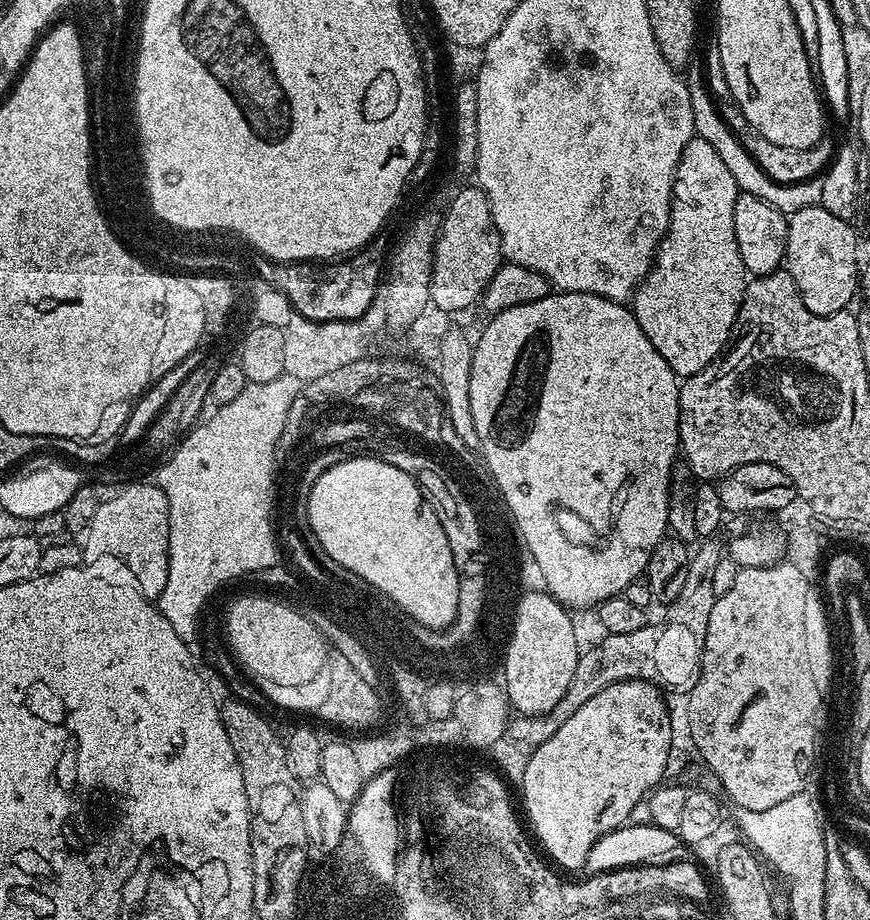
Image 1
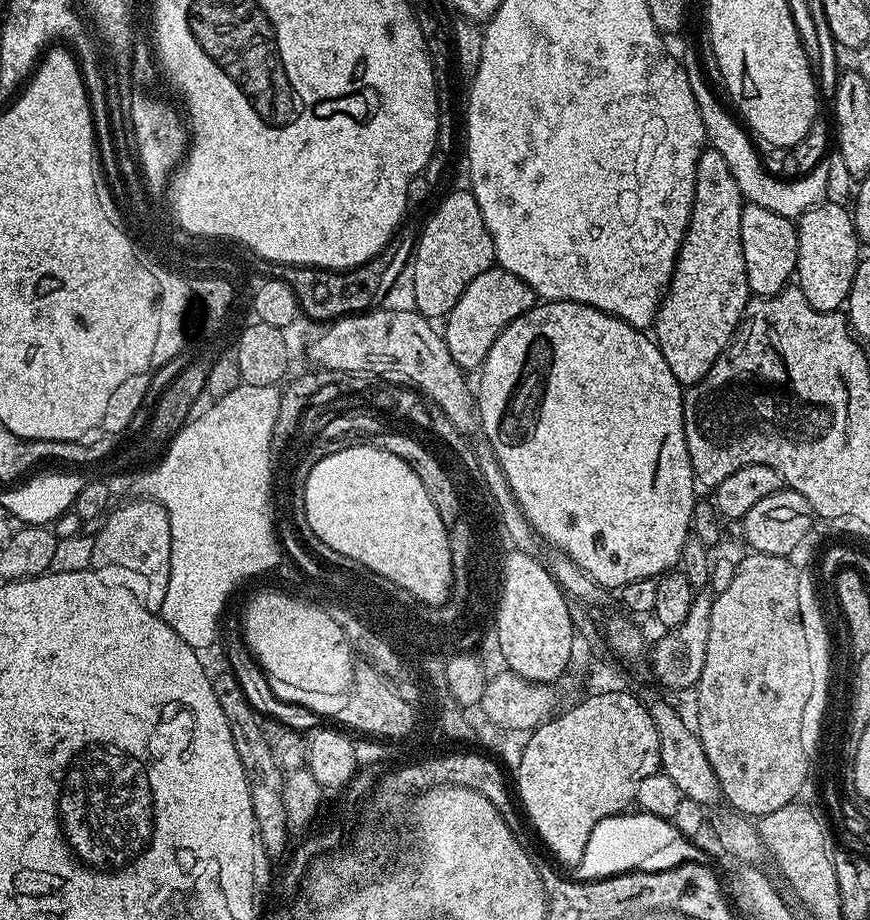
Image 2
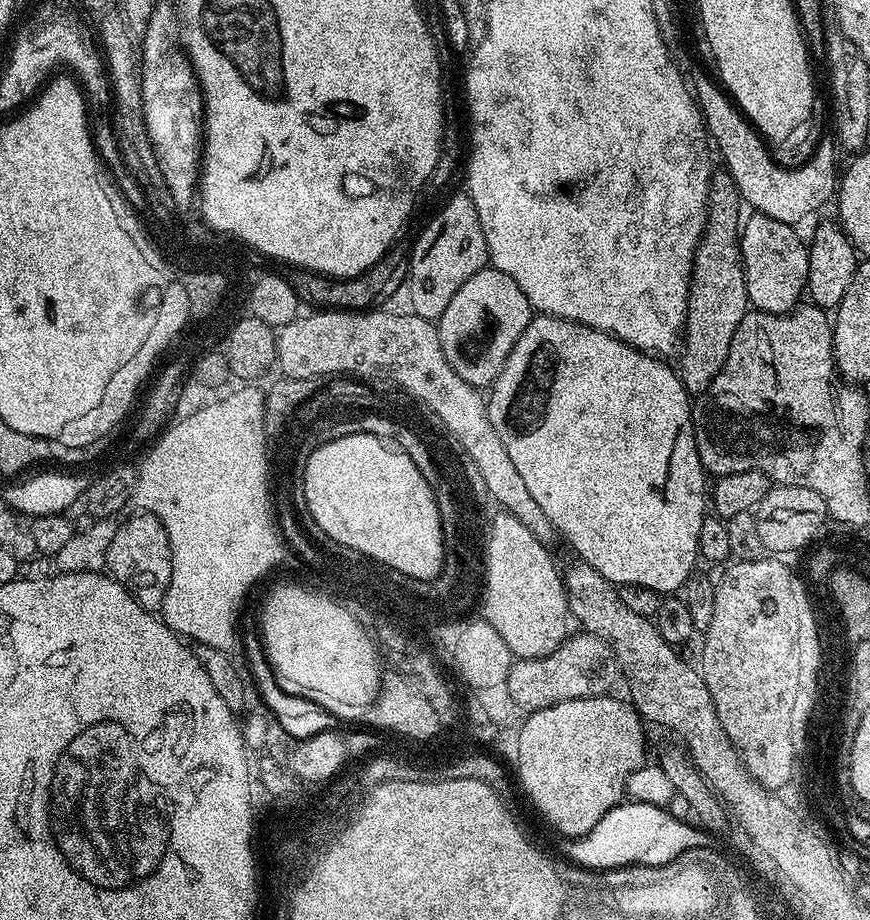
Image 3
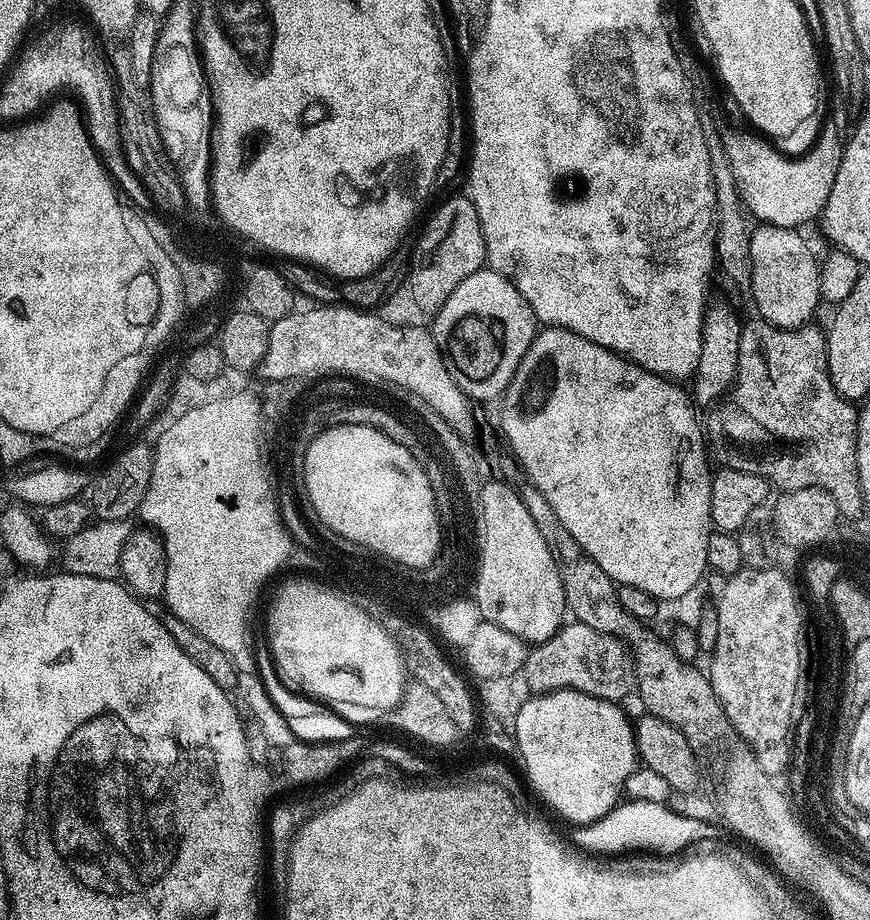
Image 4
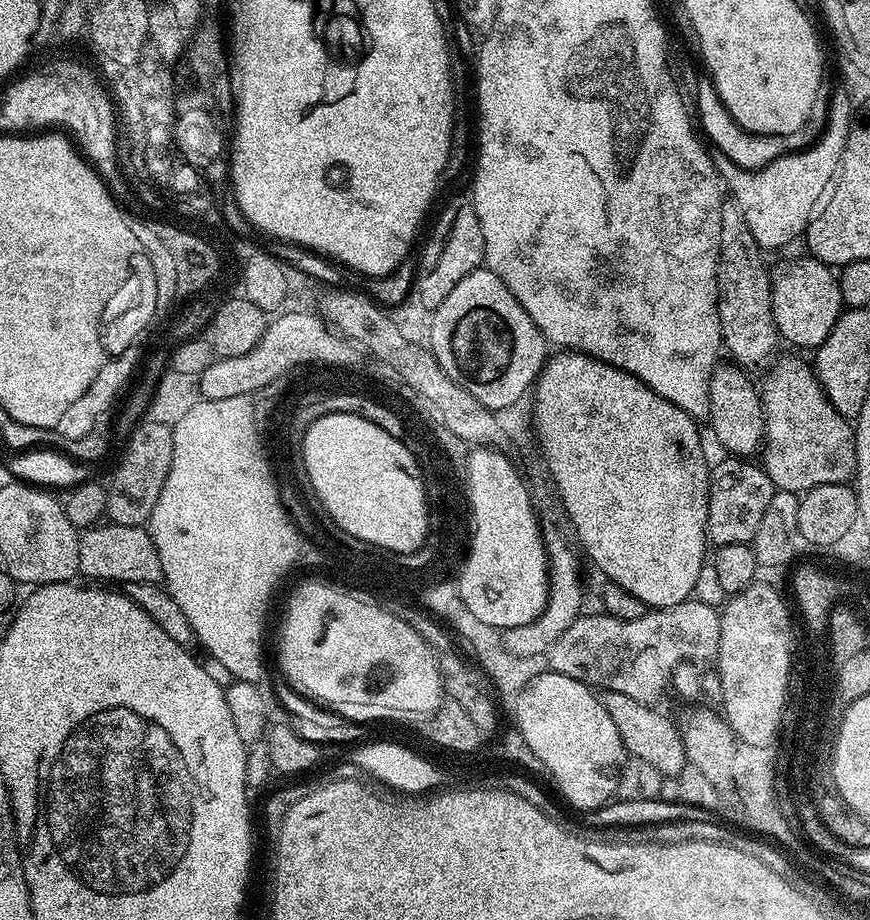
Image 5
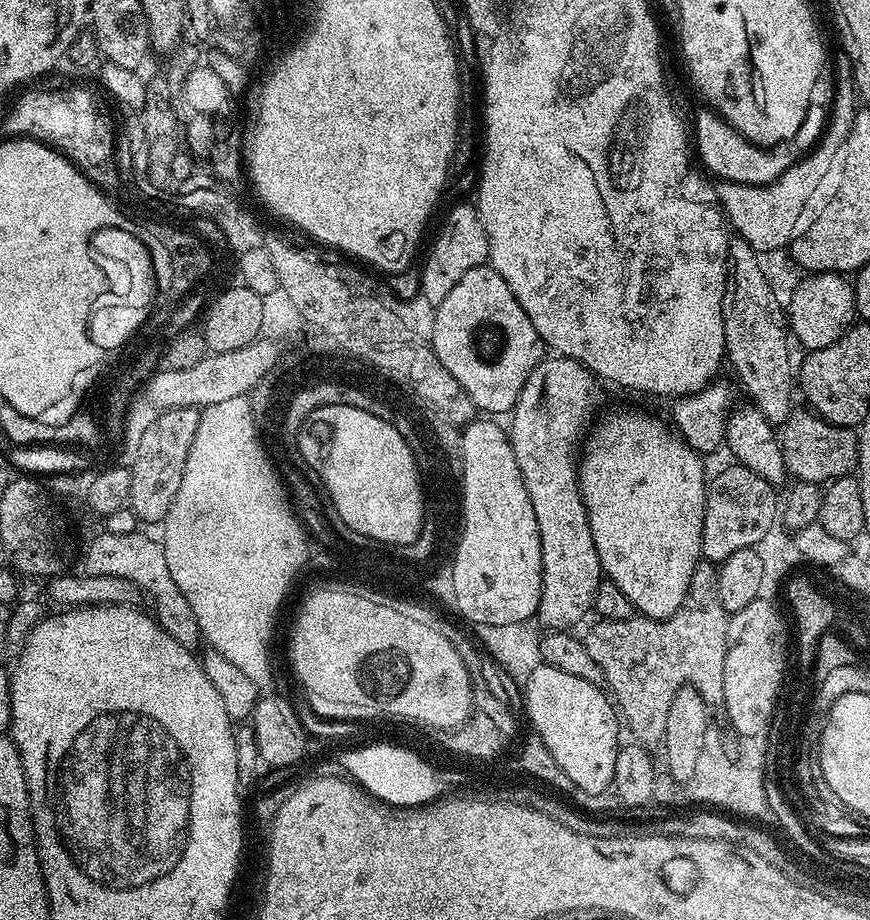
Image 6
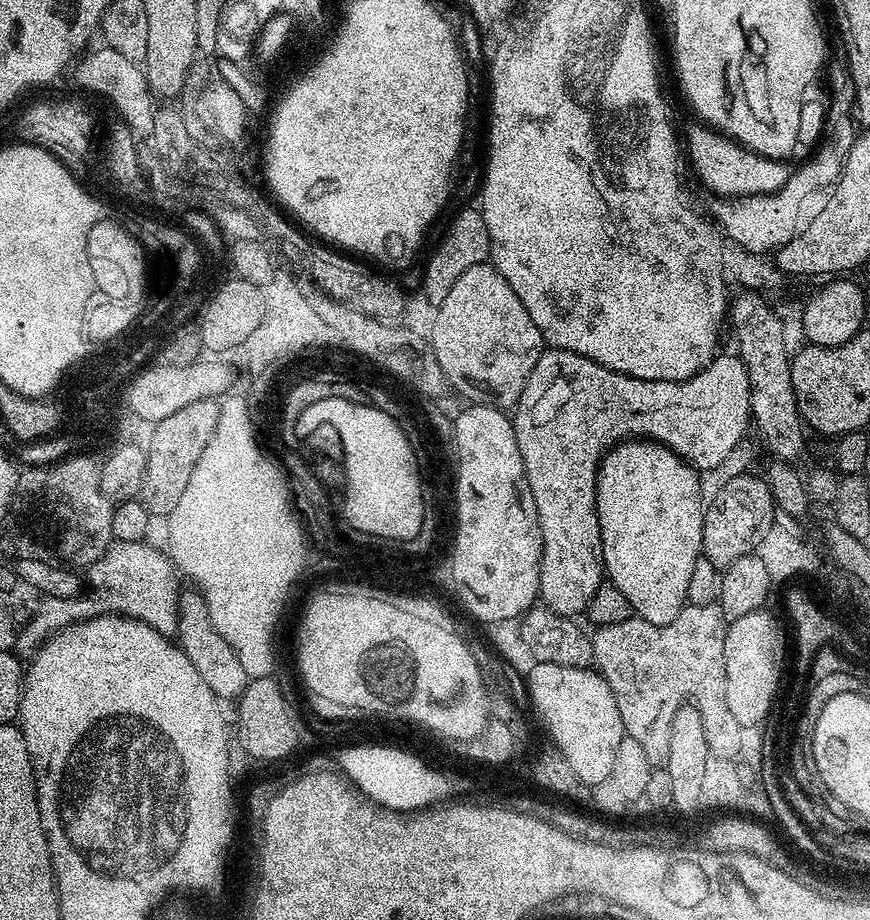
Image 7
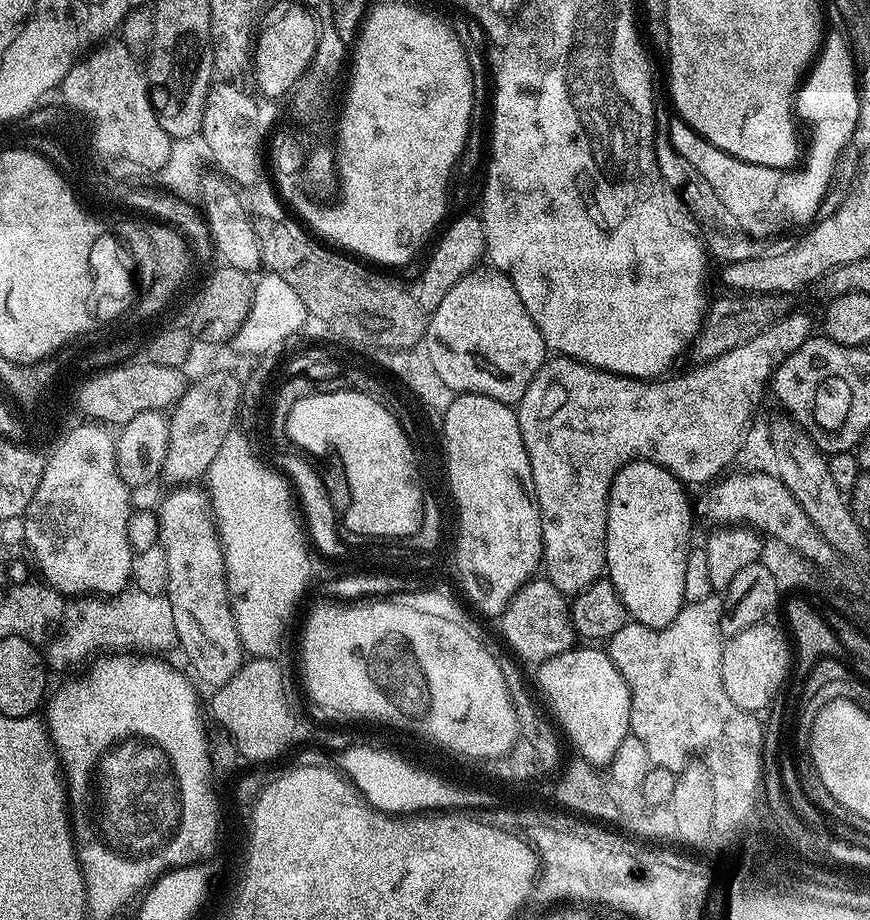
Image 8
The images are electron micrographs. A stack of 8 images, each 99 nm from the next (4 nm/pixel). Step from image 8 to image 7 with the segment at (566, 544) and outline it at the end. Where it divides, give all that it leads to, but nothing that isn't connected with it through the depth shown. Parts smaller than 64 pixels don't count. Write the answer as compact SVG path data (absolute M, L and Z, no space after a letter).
M548 348L540 355L534 370L530 370L530 378L526 378L526 386L522 390L522 398L516 403L511 421L514 426L516 441L518 442L518 450L522 454L526 478L530 482L530 494L534 494L542 542L548 540L548 556L542 554L540 568L552 568L552 584L548 584L548 600L552 600L550 611L557 612L560 616L579 617L579 612L581 615L587 609L590 598L594 598L594 590L598 590L598 586L605 579L602 534L598 526L598 510L596 509L596 476L600 473L600 461L604 459L604 454L608 449L613 448L621 440L631 440L633 438L654 440L657 444L664 444L674 454L678 454L693 468L707 474L711 468L720 468L731 458L732 451L739 446L740 439L747 434L748 426L750 430L751 420L750 378L747 376L747 366L736 354L732 354L732 356L717 355L712 363L706 365L698 374L694 374L688 380L675 380L674 382L643 380L642 378L627 376L621 372L610 370L601 364L596 364L590 358L582 358L582 354L574 354L570 350L562 350L561 348Z

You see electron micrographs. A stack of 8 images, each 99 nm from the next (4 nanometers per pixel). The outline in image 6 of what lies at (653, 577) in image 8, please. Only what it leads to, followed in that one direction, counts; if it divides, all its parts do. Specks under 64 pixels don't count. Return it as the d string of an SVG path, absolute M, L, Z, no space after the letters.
M612 412L609 416L601 415L593 423L586 439L582 444L582 451L578 456L578 471L580 474L580 493L582 502L586 506L586 514L590 522L590 534L594 538L594 550L598 550L601 573L630 598L637 613L647 616L649 620L669 620L674 613L681 611L689 599L688 587L695 566L702 559L700 539L702 538L702 522L704 521L704 498L706 495L706 476L704 480L704 464L701 453L695 452L683 436L677 434L667 423L663 424L656 416L648 412Z

